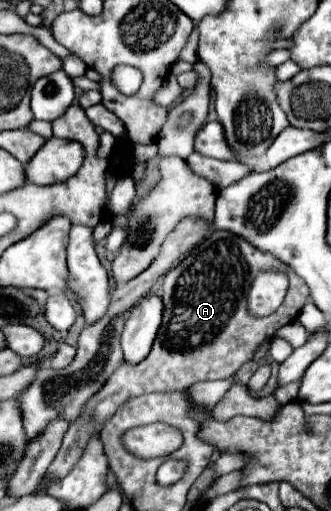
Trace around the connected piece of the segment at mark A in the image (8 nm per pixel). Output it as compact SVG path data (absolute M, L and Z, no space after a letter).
M214 230L198 246L194 246L192 252L164 276L164 320L152 346L152 354L148 354L140 364L122 364L100 388L100 392L86 402L80 418L70 424L64 434L64 442L52 460L52 470L44 474L44 486L48 486L48 478L64 478L64 474L72 470L72 466L80 460L80 454L84 454L84 446L88 444L92 432L98 426L104 426L114 412L128 402L128 398L150 392L186 390L200 380L230 378L252 358L252 352L266 338L272 338L284 324L294 322L308 300L308 286L296 274L288 274L290 288L278 312L266 318L252 318L246 312L246 292L254 276L262 268L274 268L278 264L280 262L276 262L272 254L262 254L262 250L256 250L256 246L244 242L244 238L228 230Z

